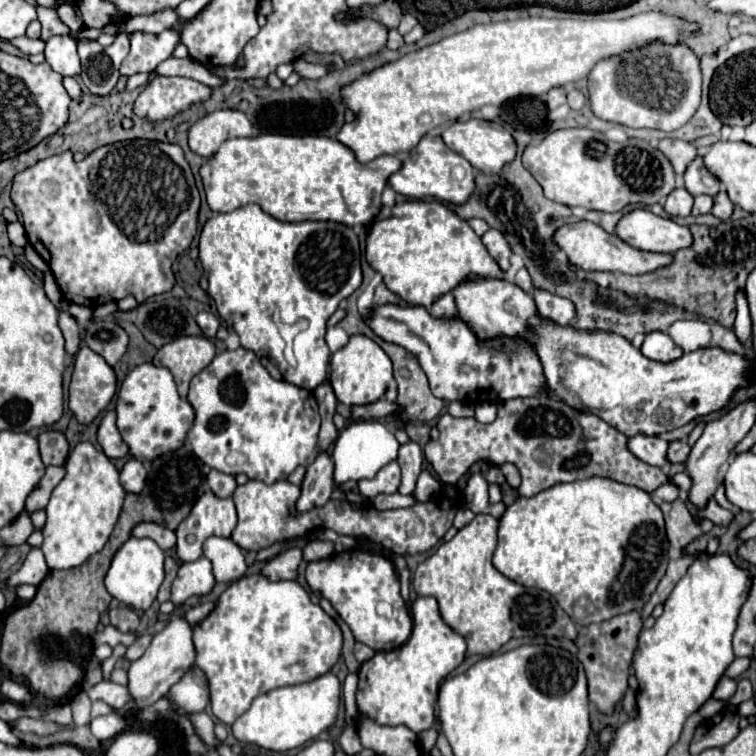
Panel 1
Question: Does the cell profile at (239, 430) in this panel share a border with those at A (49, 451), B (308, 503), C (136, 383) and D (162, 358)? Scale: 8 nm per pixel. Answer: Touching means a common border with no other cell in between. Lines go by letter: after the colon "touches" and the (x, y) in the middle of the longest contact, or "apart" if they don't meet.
A: apart
B: touches (312, 460)
C: touches (193, 420)
D: touches (199, 372)

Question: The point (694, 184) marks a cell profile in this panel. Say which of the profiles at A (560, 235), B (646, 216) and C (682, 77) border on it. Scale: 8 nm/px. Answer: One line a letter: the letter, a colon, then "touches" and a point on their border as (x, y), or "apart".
A: apart
B: apart
C: apart

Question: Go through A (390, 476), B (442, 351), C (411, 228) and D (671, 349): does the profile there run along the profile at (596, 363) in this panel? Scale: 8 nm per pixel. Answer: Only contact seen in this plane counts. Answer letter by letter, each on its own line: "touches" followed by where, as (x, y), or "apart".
A: apart
B: touches (538, 358)
C: touches (477, 275)
D: touches (660, 361)

